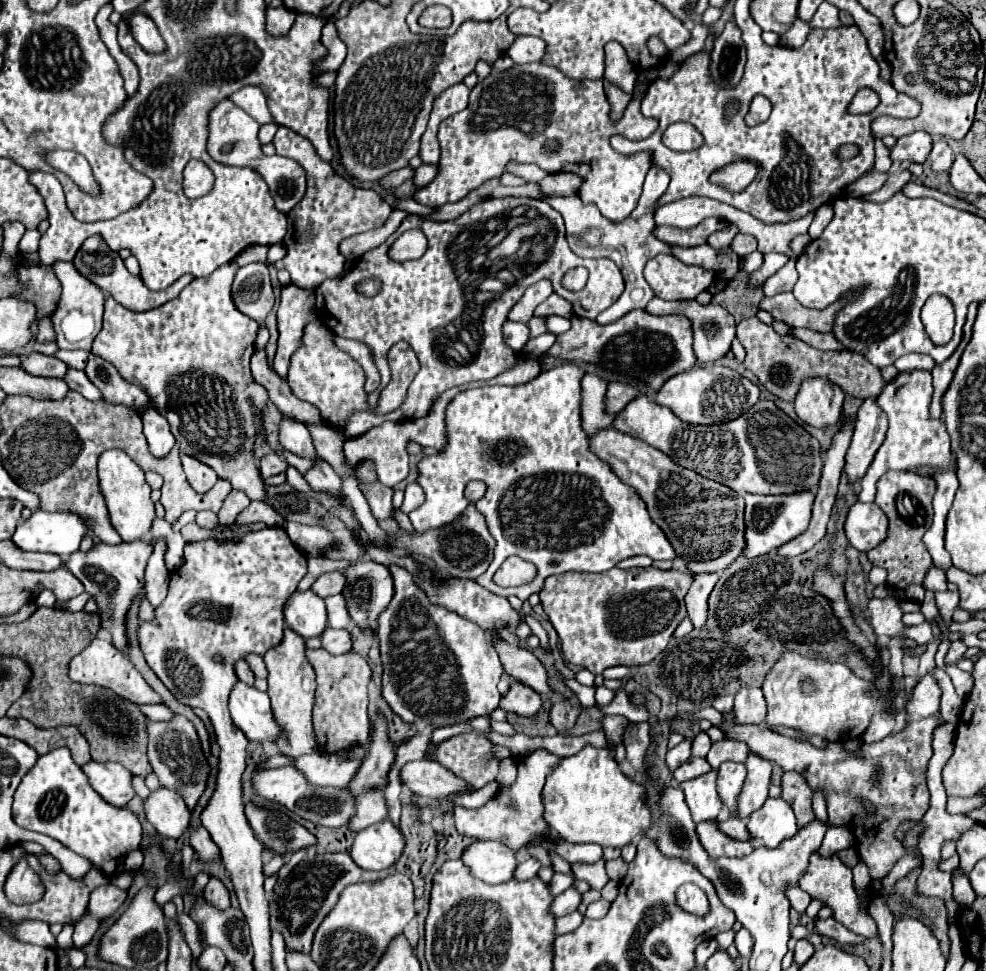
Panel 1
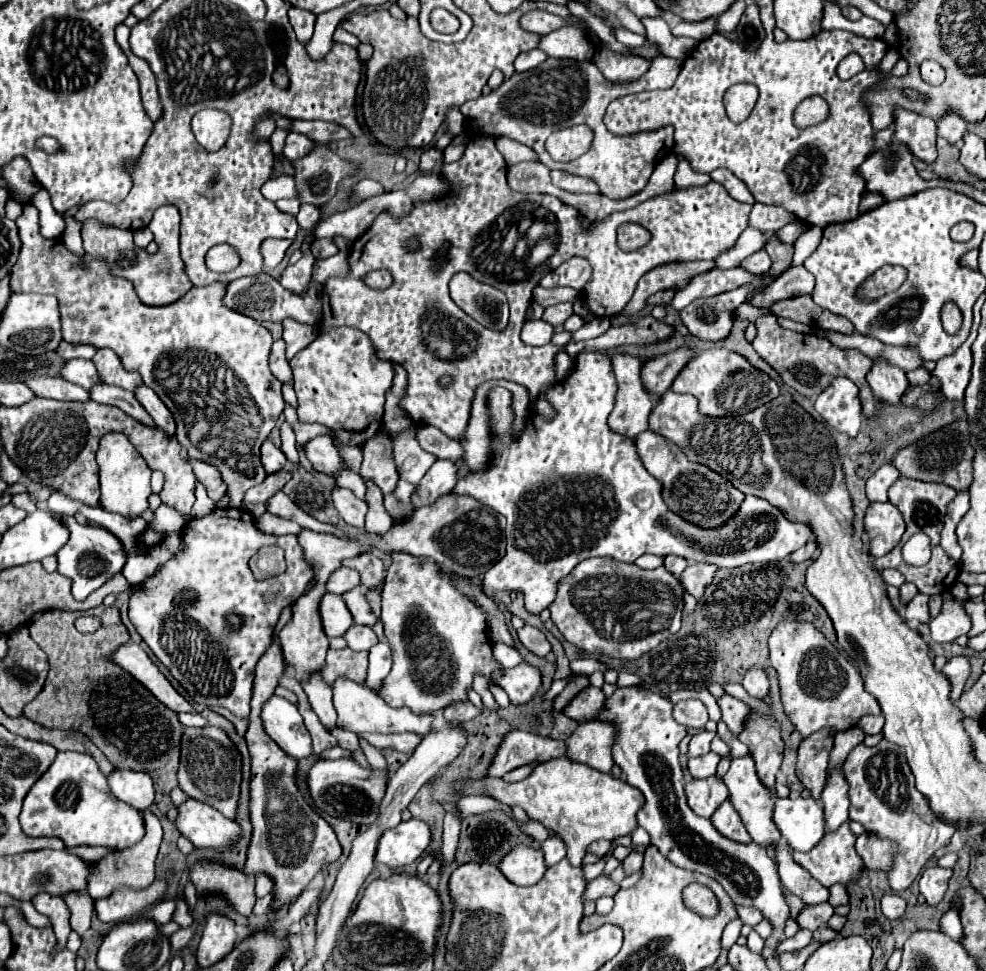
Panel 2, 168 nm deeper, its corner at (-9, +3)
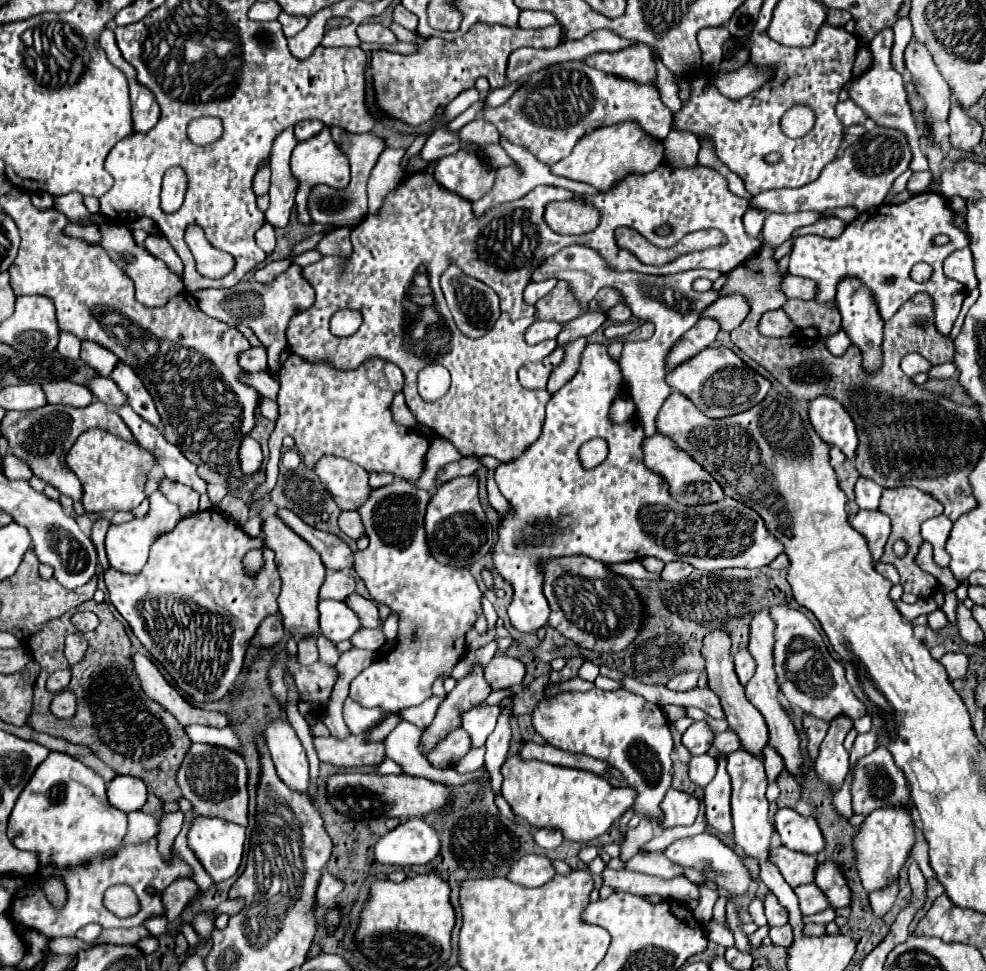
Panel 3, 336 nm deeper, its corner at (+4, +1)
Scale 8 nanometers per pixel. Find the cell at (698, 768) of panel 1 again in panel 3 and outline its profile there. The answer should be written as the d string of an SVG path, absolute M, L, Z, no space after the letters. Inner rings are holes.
M710 755L692 757L688 763L688 775L692 783L696 783L698 787L706 787L716 775L716 759L712 759Z

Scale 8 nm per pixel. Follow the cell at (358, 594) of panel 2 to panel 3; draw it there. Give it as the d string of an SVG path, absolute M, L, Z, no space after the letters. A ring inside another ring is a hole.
M352 593L348 599L344 599L344 603L346 603L352 611L356 611L362 627L372 627L372 629L374 629L374 627L380 627L380 623L378 623L378 607L374 605L374 601L364 599L364 597L360 597L358 593Z

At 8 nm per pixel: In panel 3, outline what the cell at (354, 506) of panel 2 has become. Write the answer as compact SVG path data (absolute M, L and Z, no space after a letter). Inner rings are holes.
M342 511L340 519L338 519L338 527L352 539L358 539L364 535L364 527L362 527L360 515L356 511Z

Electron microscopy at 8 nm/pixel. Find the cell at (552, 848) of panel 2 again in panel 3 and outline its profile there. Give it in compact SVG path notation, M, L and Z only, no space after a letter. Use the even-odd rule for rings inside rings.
M538 829L534 833L534 841L542 847L542 849L556 849L564 839L562 833L556 829Z

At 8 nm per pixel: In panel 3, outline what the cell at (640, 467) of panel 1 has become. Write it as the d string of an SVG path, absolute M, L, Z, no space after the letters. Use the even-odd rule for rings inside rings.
M656 433L652 437L646 437L642 443L642 453L644 453L644 465L658 473L662 479L666 479L668 487L670 487L670 495L684 505L704 505L704 503L716 503L720 499L724 499L724 491L718 485L718 481L704 471L690 455L686 455L684 451L680 451L674 441L670 441L668 437Z

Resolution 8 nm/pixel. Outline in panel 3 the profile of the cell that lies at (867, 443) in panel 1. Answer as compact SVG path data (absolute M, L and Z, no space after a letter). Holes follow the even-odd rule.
M844 279L838 285L836 301L838 301L838 311L842 315L842 329L848 333L852 345L860 347L860 351L862 351L864 373L876 375L880 369L880 363L882 363L882 339L884 339L882 327L884 327L884 321L880 321L872 293L858 279Z

